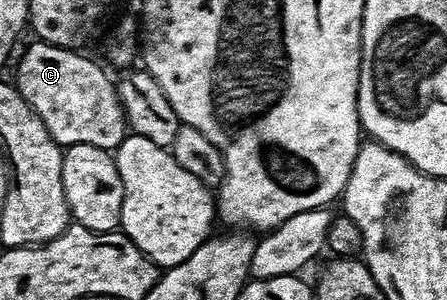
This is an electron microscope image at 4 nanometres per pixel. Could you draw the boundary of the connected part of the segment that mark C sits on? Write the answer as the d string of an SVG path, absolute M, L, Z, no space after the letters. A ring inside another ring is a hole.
M33 41L33 44L21 55L17 63L17 92L24 97L27 105L43 121L47 133L57 142L58 147L64 149L71 145L99 145L99 149L110 153L116 152L117 146L125 142L127 124L125 110L119 101L116 82L93 59L81 55L80 50L72 47L56 47L50 43Z

